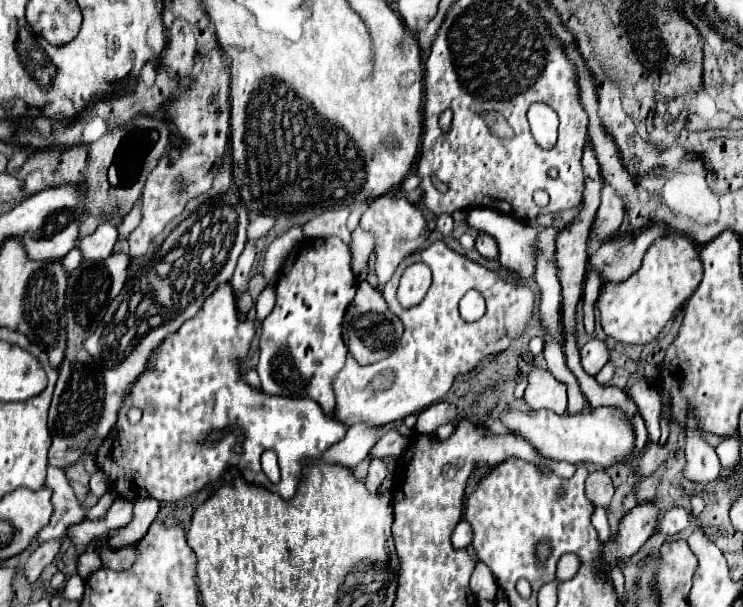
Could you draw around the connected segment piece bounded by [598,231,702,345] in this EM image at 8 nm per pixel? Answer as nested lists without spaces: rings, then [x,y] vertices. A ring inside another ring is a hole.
[[[668,231],[650,245],[642,267],[630,279],[622,283],[606,283],[602,287],[598,309],[604,333],[620,343],[650,343],[670,321],[674,311],[692,297],[700,285],[700,279],[702,263],[696,245],[690,237],[678,231]]]

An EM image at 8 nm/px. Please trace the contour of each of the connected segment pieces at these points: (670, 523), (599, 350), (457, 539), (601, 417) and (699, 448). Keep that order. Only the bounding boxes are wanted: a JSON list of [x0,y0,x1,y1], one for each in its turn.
[[658,507,690,535],[580,339,608,375],[452,521,472,549],[502,407,634,467],[684,417,722,483]]

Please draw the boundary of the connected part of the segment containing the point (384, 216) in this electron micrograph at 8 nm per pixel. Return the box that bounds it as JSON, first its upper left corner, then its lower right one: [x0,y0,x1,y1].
[360,195,428,285]

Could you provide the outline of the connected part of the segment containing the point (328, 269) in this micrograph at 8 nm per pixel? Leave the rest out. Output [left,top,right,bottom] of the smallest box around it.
[258,237,356,415]

